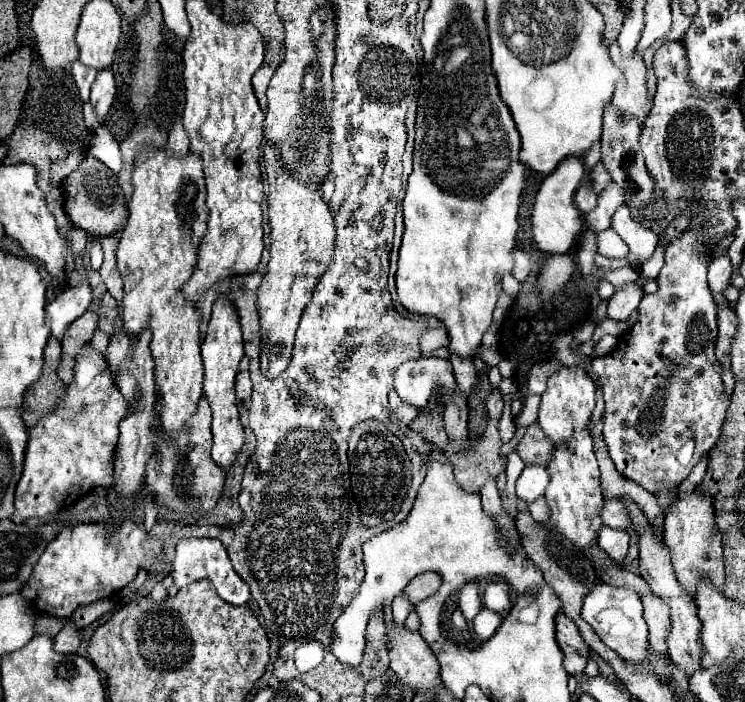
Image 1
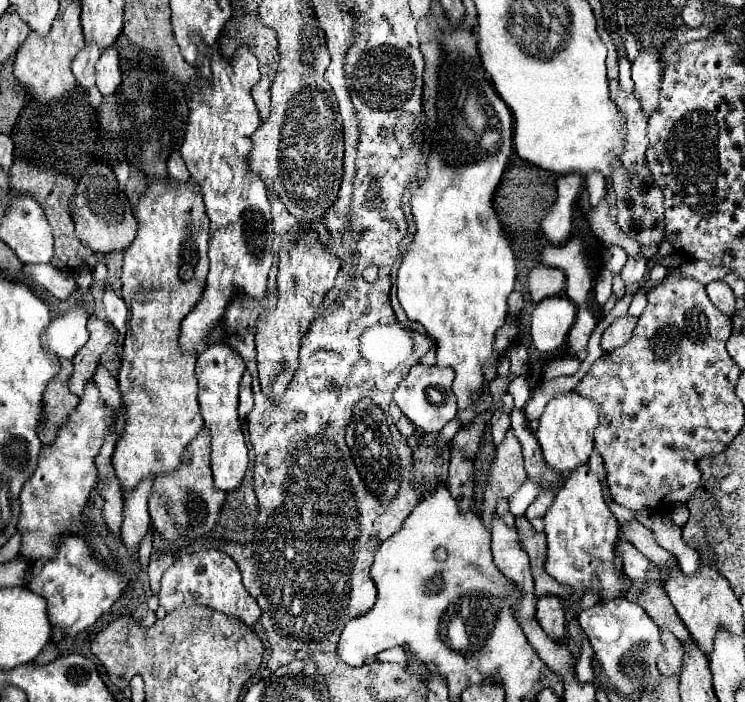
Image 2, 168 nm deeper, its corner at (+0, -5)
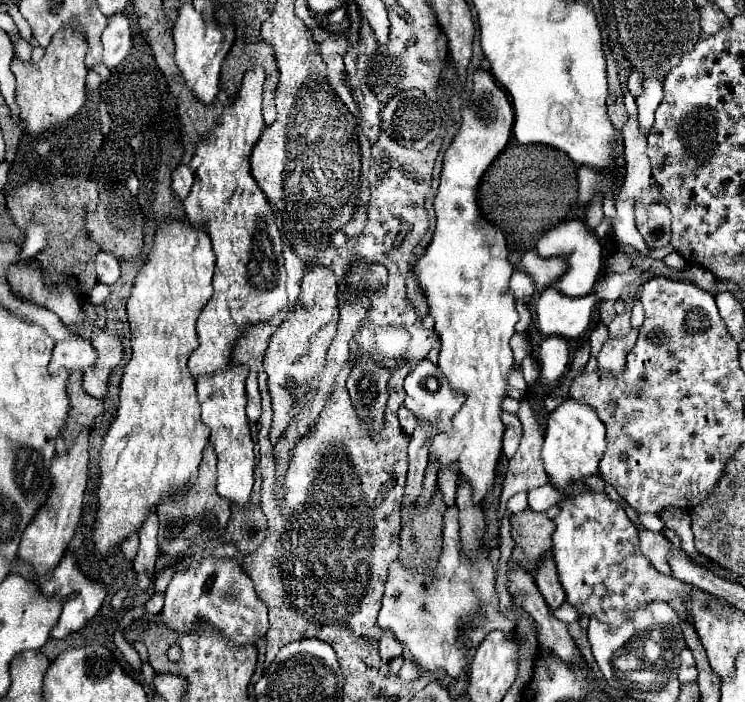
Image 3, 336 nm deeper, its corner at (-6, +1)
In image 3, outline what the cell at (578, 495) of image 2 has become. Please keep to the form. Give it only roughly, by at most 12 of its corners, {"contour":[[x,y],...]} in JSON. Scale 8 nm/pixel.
{"contour":[[604,492],[562,500],[566,602],[620,626],[648,602],[714,600],[660,574]]}

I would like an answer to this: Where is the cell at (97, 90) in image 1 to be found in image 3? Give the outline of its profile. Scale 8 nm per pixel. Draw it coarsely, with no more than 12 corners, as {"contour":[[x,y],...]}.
{"contour":[[126,12],[110,16],[102,32],[104,64],[116,68],[132,48]]}

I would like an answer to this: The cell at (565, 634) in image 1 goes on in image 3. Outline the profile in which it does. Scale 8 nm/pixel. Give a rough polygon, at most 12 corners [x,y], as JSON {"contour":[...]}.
{"contour":[[552,554],[534,572],[536,586],[552,610],[566,600]]}

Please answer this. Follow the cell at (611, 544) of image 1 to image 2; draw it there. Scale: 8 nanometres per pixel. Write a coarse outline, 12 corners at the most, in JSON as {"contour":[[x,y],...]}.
{"contour":[[628,542],[616,544],[624,574],[644,580],[650,560]]}

